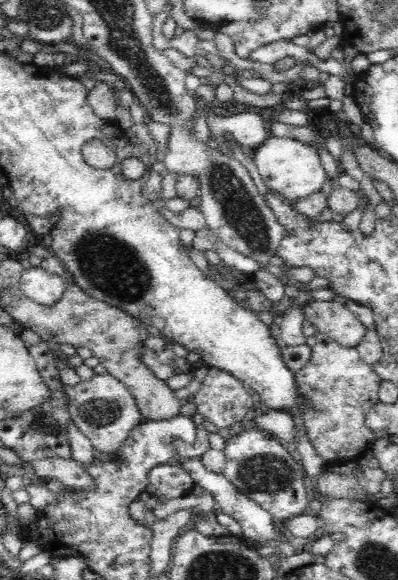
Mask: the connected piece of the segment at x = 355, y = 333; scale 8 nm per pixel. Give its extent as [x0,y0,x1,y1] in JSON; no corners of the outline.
[303,299,367,347]

